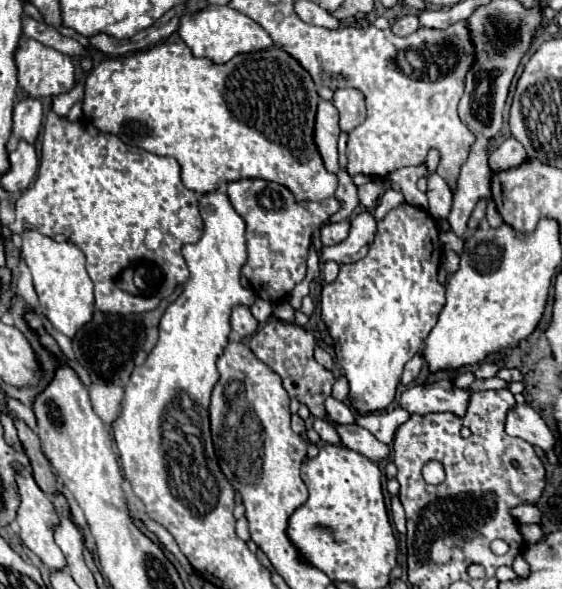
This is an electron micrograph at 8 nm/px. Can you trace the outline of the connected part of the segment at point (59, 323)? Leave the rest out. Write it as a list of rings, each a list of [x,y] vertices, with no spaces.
[[[25,229],[21,255],[33,275],[33,285],[39,295],[41,315],[49,319],[53,329],[73,339],[75,333],[93,317],[93,283],[85,269],[83,251],[73,243],[67,241],[57,243],[51,237],[41,235],[39,231]]]

